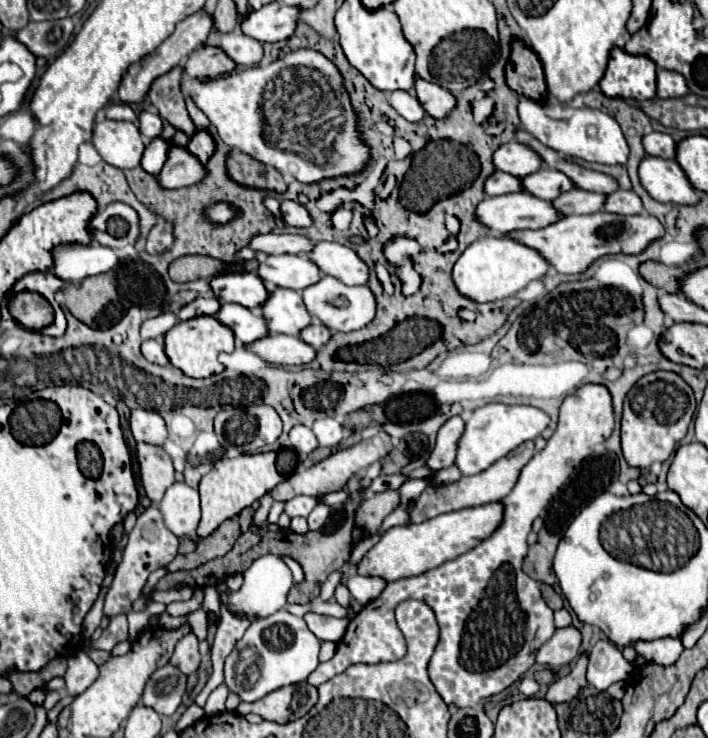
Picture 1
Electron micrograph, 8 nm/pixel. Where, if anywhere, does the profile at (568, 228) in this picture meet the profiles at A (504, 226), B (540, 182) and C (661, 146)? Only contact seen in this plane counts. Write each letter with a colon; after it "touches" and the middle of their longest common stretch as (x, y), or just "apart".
A: touches (538, 228)
B: apart
C: apart

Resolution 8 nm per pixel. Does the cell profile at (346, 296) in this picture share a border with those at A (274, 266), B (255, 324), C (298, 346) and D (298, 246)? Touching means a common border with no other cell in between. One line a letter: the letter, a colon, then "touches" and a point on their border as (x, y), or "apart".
A: touches (313, 283)
B: apart
C: apart
D: apart

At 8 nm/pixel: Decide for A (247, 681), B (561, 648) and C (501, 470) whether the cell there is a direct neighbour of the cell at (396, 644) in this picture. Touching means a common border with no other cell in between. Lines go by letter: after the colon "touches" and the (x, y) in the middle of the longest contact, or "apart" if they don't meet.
A: touches (313, 671)
B: touches (542, 645)
C: touches (518, 476)

